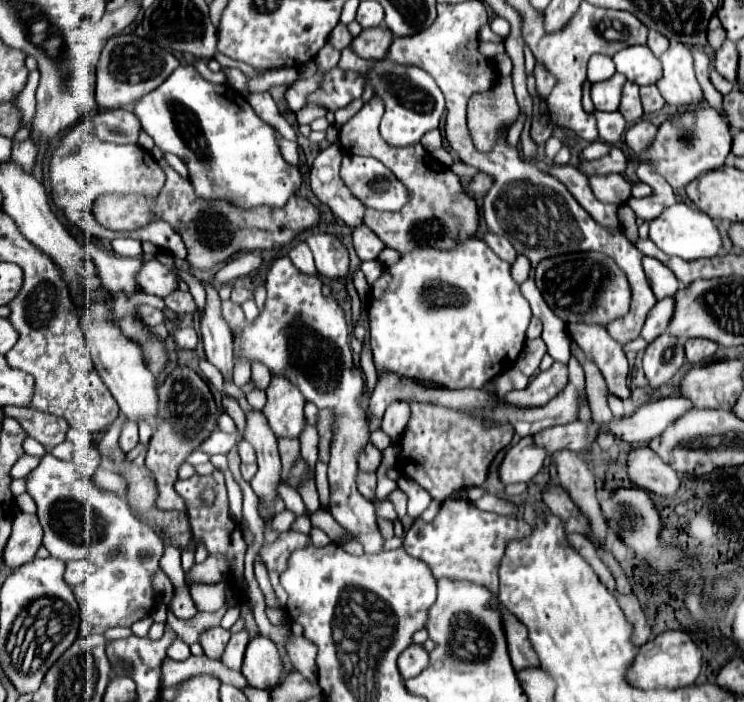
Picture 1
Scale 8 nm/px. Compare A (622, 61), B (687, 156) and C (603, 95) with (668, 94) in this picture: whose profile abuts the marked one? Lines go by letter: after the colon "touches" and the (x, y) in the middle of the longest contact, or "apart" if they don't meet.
A: touches (662, 69)
B: touches (693, 107)
C: apart

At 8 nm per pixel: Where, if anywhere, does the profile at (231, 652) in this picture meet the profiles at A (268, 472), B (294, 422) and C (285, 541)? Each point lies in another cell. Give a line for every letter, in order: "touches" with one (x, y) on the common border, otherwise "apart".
A: apart
B: apart
C: apart

